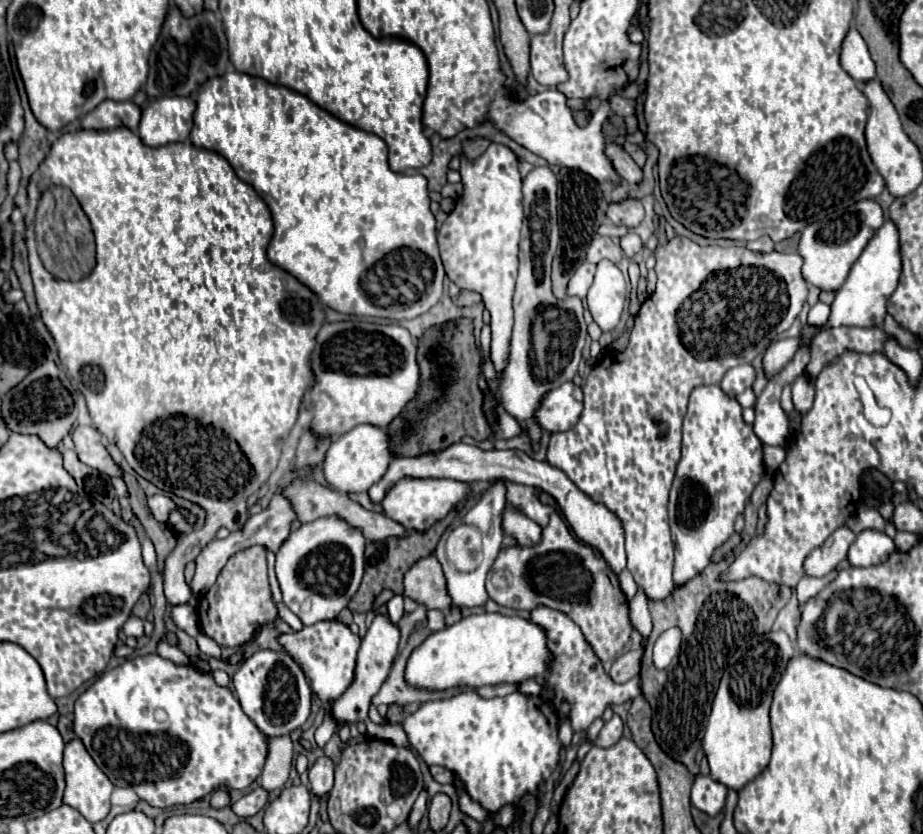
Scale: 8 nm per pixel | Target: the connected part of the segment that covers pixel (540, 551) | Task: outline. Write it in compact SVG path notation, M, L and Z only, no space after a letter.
M552 512L536 546L508 546L500 550L488 572L486 592L496 604L514 610L548 606L564 612L582 628L586 640L602 662L614 660L632 634L628 600L618 584L618 576L592 546L572 534L570 526L558 512Z

